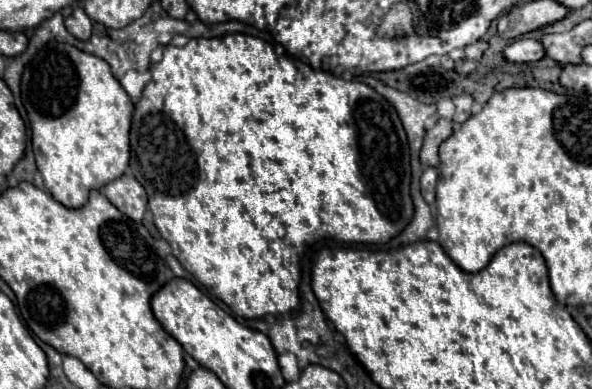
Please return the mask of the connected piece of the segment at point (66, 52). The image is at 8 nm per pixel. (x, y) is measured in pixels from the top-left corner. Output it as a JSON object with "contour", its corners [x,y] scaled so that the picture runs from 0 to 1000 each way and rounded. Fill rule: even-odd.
{"contour":[[[83,105],[46,162],[35,198],[35,260],[52,321],[52,378],[63,434],[73,450],[83,496],[110,532],[137,532],[154,486],[174,486],[177,470],[204,455],[218,424],[218,316],[225,260],[204,213],[191,198],[177,152],[144,136],[117,111]]]}

